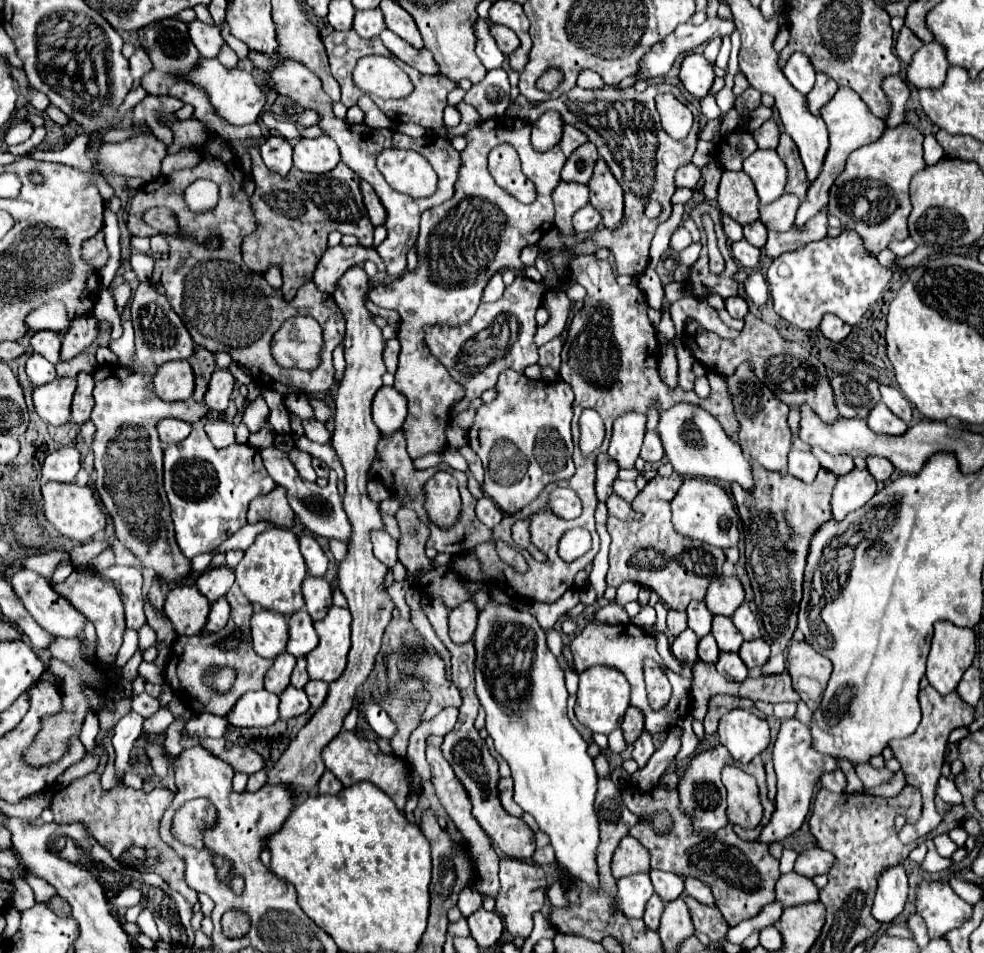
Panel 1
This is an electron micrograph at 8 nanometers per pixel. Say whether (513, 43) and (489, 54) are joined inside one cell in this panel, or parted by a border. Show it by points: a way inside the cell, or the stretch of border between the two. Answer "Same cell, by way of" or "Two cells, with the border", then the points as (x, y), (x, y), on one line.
Two cells, with the border (493, 23), (490, 26), (490, 34), (492, 35), (492, 38), (494, 38), (494, 40), (496, 41), (498, 48), (507, 57)

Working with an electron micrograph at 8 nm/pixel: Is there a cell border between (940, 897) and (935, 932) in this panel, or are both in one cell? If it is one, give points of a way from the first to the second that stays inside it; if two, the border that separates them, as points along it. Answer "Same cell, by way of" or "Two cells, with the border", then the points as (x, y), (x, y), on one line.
Same cell, by way of (943, 915)

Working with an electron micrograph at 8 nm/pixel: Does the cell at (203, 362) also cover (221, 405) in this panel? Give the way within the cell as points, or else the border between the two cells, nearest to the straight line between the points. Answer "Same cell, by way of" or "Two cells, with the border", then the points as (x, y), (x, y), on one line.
Two cells, with the border (203, 403), (203, 397), (205, 396), (208, 382), (210, 381), (212, 374), (217, 370), (217, 368)

